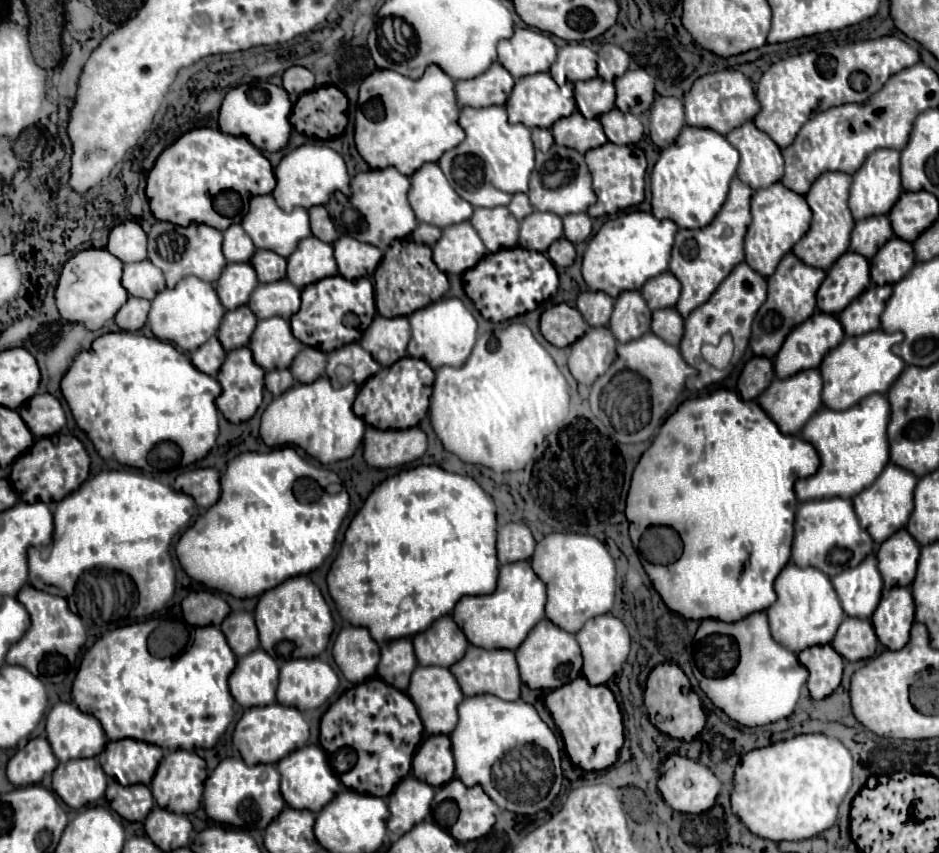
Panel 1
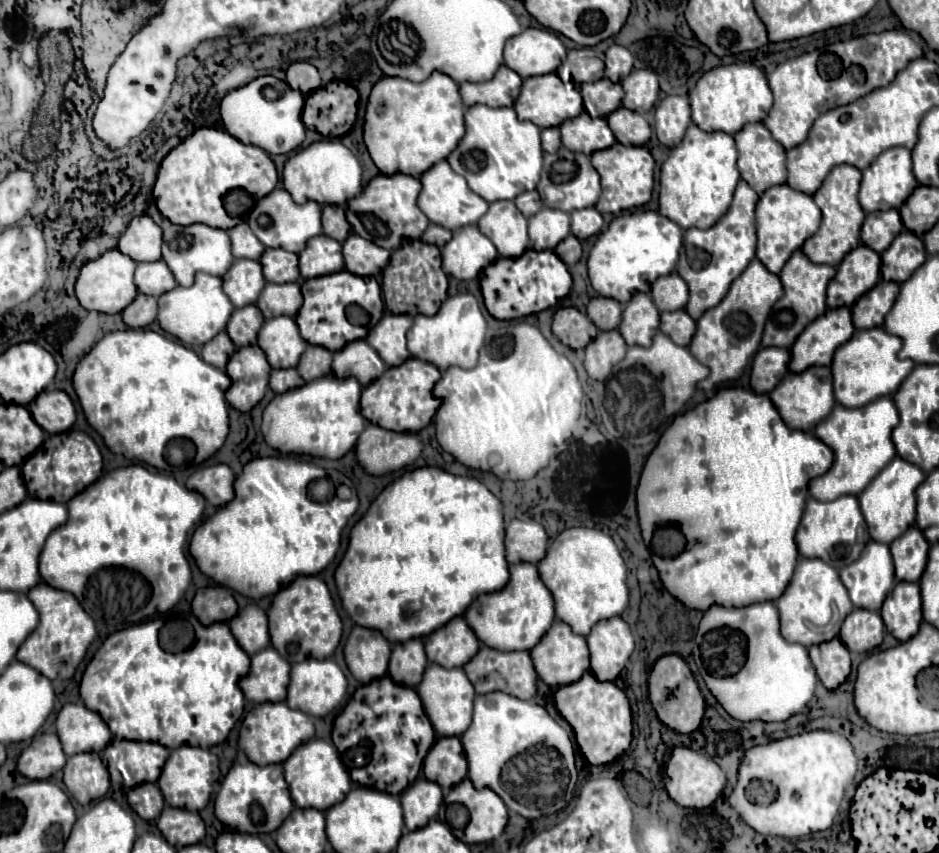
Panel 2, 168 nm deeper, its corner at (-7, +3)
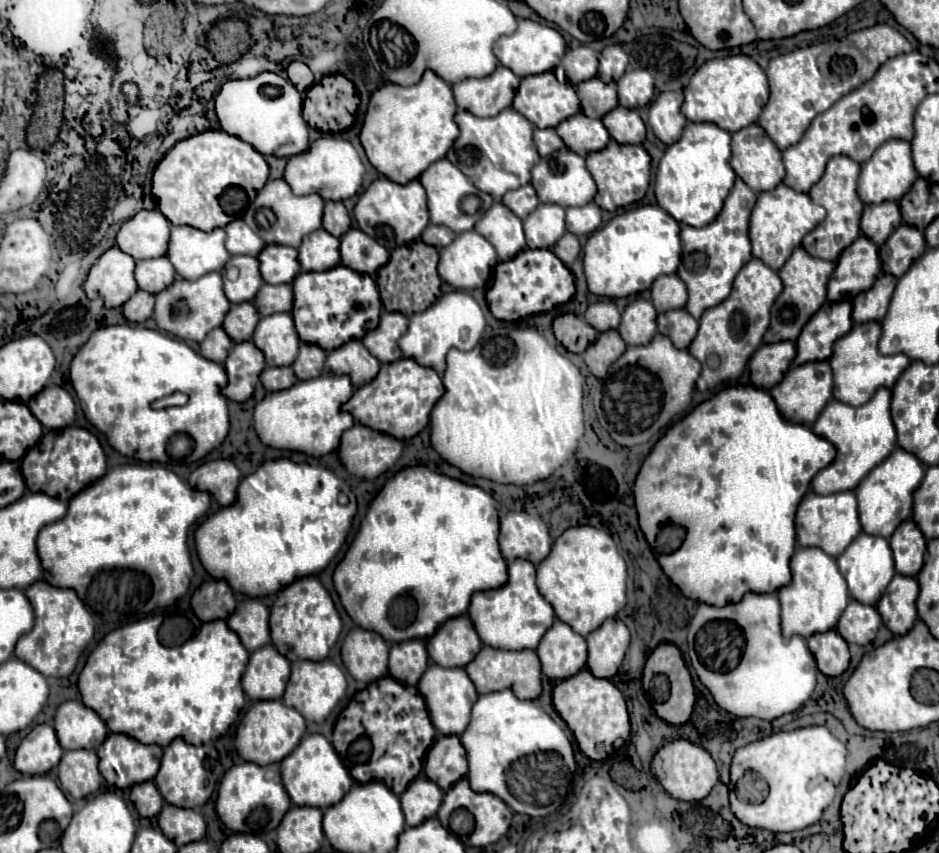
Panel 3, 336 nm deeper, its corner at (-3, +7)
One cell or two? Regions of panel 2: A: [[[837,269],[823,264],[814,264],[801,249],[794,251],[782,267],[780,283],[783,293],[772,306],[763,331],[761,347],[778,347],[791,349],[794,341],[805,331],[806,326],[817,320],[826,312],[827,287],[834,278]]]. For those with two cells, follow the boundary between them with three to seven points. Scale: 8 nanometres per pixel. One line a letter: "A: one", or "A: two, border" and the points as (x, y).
A: one

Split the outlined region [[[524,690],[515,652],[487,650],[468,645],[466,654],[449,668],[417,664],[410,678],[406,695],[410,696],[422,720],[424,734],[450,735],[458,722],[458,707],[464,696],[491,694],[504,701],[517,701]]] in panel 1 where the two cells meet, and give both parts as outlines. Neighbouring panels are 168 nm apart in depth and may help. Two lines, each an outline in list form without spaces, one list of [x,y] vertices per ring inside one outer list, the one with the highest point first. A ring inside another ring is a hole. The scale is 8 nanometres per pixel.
[[[470,644],[465,656],[449,669],[467,697],[491,694],[504,701],[517,701],[524,690],[515,652],[510,650],[487,650]]]
[[[417,664],[411,674],[406,695],[415,705],[426,736],[450,735],[453,732],[458,722],[458,707],[464,695],[449,668]]]

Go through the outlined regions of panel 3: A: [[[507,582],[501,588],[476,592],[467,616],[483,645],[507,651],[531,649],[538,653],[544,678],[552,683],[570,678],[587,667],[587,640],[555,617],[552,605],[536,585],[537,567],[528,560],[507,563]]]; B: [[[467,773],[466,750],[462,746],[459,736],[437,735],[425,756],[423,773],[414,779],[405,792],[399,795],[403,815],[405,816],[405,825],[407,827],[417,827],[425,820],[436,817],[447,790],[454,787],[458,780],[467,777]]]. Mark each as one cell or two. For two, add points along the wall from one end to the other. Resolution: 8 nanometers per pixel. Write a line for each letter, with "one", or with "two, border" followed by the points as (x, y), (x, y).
A: two, border (556, 618), (541, 637), (535, 649)
B: two, border (422, 774), (434, 781), (445, 792)

